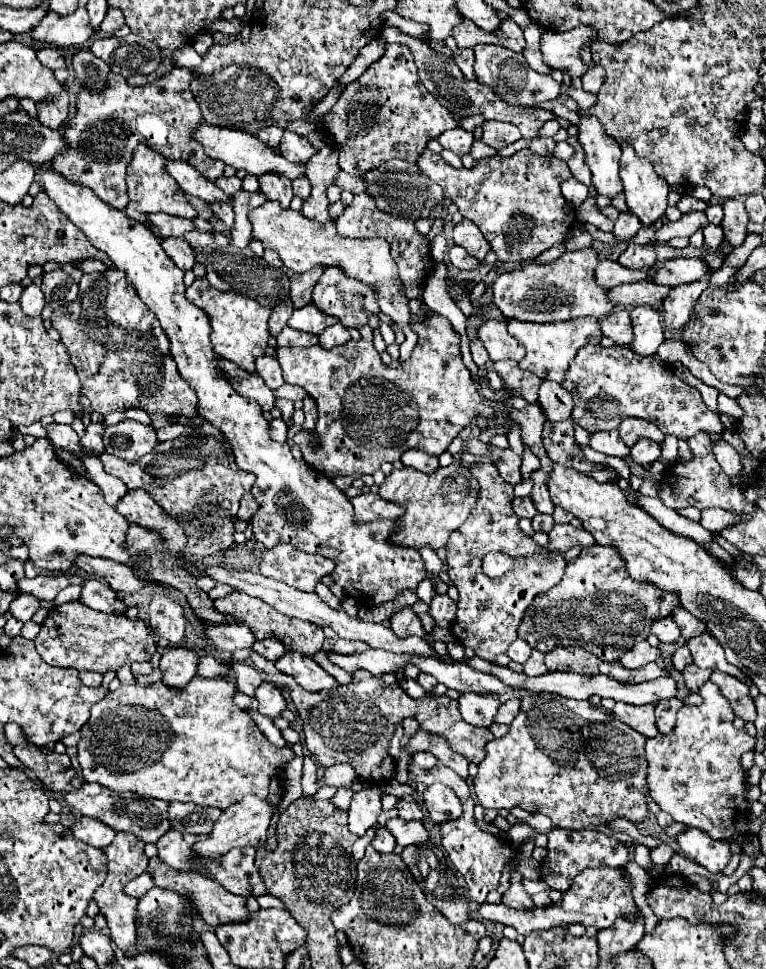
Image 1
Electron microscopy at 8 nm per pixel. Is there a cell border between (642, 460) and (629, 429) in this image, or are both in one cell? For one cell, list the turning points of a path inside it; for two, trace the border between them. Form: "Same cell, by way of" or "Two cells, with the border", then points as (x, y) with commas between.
Two cells, with the border (630, 449), (639, 440), (642, 439), (649, 439), (652, 440), (652, 443), (662, 445)

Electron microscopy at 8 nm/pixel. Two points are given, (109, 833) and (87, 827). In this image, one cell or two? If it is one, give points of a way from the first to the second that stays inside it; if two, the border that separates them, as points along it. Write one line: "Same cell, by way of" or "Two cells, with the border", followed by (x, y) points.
Same cell, by way of (98, 830)

